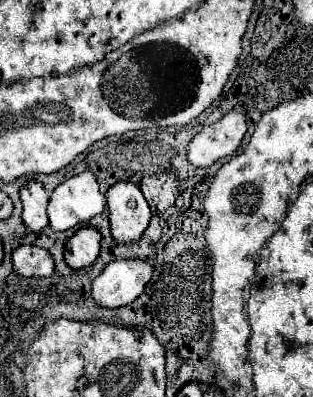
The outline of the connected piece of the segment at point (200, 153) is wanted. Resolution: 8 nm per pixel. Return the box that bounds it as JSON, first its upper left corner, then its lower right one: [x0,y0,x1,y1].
[187,107,247,169]

